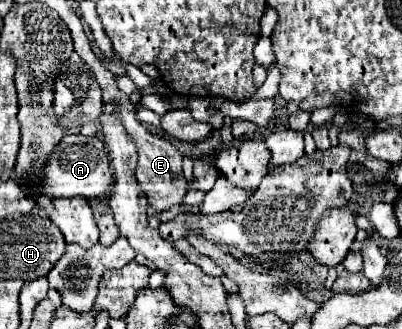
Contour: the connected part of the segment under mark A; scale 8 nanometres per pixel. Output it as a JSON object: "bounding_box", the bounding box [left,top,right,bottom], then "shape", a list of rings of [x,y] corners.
{"bounding_box":[39,134,113,198],"shape":[[[81,134],[63,136],[53,156],[49,158],[45,176],[39,182],[39,192],[51,198],[73,198],[73,196],[97,198],[97,196],[111,194],[111,190],[113,190],[113,170],[105,144],[97,136],[87,138]]]}

